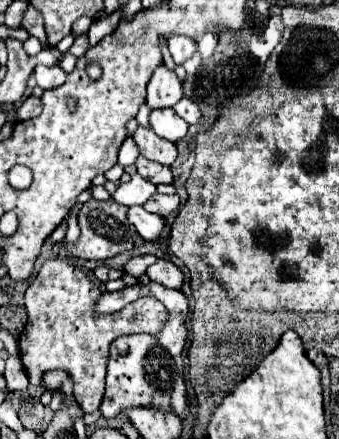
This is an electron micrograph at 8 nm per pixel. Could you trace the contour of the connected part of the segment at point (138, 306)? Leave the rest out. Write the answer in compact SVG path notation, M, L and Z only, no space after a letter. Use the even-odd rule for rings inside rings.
M47 260L43 264L43 268L39 270L37 278L27 288L25 310L29 314L29 320L27 320L27 326L17 340L19 342L19 356L21 356L21 362L25 366L25 372L31 380L31 384L41 386L43 374L49 370L67 372L71 382L73 382L73 400L83 412L99 410L99 406L103 402L111 342L117 340L119 336L125 336L125 334L139 334L139 332L149 332L149 330L157 332L163 328L165 316L167 316L165 306L161 302L157 302L155 298L141 298L141 300L135 300L133 304L125 306L117 314L97 316L97 312L93 312L93 304L97 302L99 296L101 296L101 290L89 280L89 276L81 268L71 266L65 260Z

